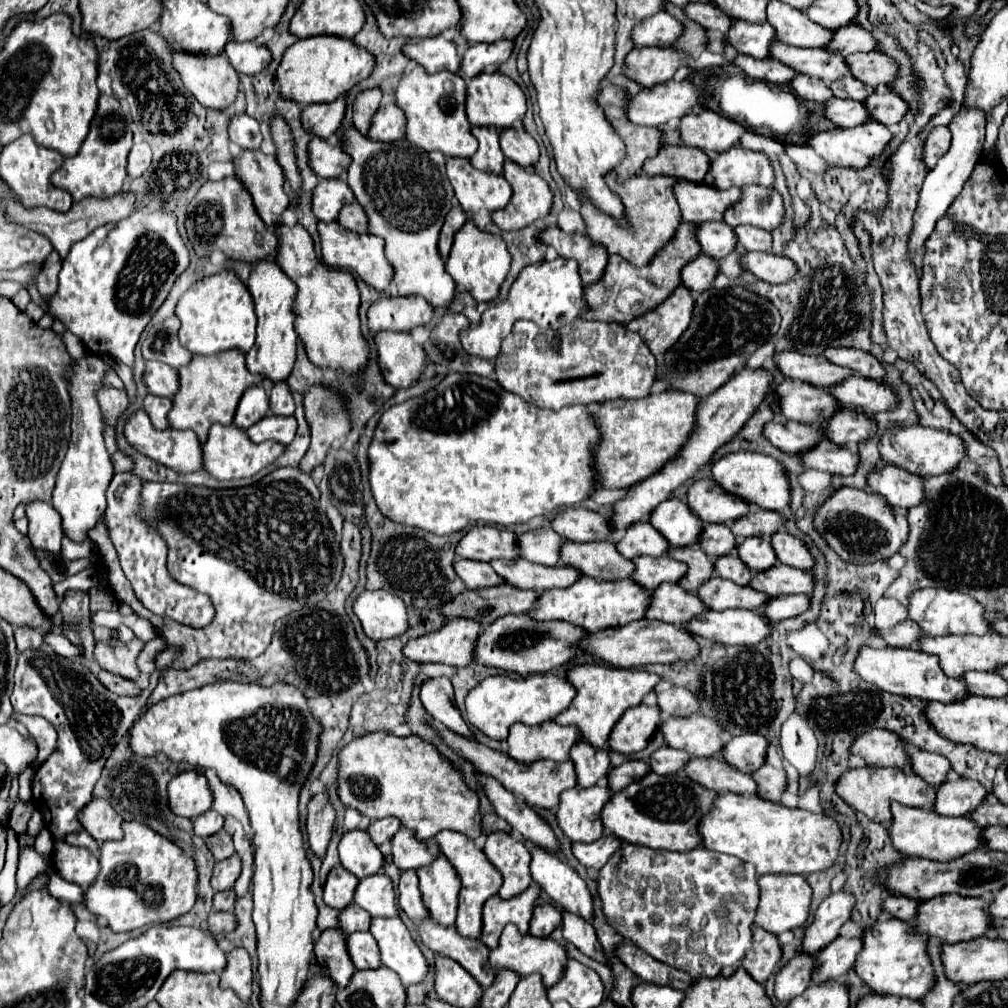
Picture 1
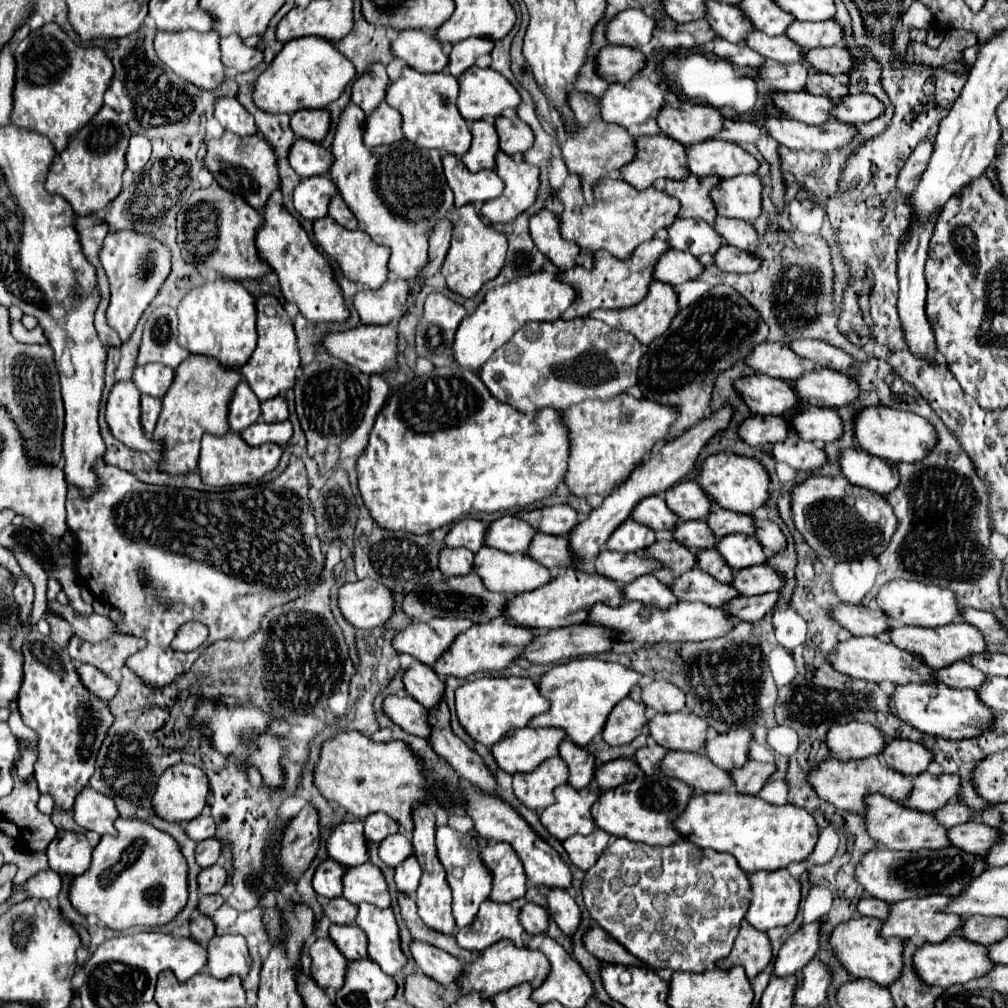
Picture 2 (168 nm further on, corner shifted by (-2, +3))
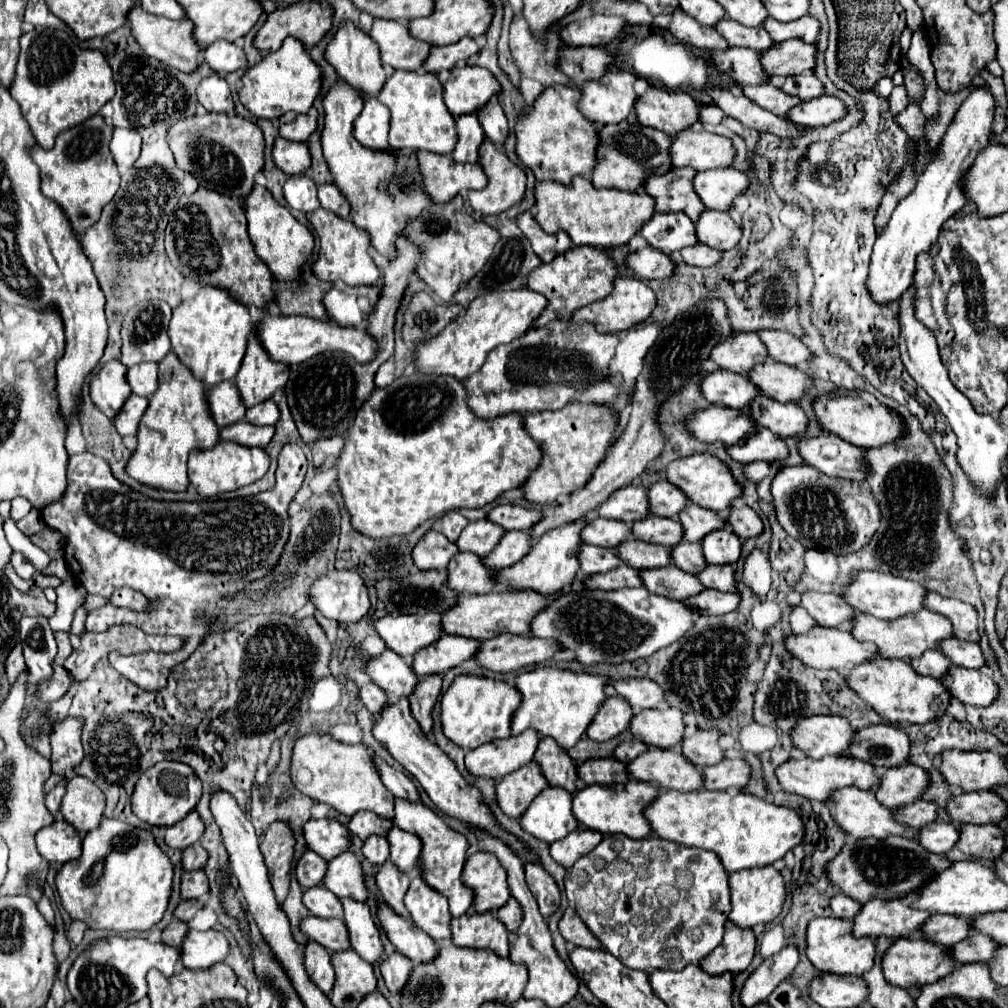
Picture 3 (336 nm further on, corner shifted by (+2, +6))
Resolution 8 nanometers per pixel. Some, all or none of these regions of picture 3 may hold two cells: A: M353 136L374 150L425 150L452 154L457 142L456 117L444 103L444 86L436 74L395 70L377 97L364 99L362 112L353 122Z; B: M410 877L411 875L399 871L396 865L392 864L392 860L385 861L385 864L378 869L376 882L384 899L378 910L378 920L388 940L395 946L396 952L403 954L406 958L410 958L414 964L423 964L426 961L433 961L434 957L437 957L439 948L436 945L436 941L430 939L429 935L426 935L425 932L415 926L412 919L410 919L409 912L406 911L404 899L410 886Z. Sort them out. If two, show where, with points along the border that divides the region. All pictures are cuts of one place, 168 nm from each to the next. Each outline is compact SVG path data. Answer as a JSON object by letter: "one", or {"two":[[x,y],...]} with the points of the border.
{"A":{"two":[[375,97],[389,111],[387,141],[390,148]]},"B":{"two":[[383,904],[387,904],[399,915],[409,919]]}}

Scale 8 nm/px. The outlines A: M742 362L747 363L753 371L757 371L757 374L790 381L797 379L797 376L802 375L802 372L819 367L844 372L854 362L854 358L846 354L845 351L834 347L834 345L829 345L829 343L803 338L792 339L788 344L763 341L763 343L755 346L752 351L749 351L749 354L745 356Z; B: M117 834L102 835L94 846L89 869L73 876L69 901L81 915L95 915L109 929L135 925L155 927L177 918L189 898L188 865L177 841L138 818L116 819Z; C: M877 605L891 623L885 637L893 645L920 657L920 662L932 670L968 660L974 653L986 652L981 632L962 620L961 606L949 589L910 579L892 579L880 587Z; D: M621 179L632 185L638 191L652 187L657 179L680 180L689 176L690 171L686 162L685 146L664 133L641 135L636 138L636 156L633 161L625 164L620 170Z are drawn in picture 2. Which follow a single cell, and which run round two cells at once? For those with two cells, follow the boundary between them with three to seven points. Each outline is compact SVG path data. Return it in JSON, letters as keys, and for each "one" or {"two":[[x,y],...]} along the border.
{"A":{"two":[[788,344],[787,346],[791,350],[803,358],[807,358],[816,367]]},"B":"one","C":{"two":[[961,620],[933,627],[891,624]]},"D":"one"}

